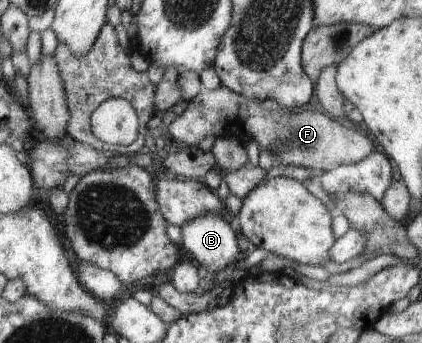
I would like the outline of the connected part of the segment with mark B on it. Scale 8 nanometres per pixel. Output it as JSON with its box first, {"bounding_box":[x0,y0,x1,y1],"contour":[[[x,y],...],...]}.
{"bounding_box":[181,214,237,273],"contour":[[[205,214],[190,220],[181,229],[182,245],[208,272],[217,273],[237,261],[237,235],[223,216]]]}

